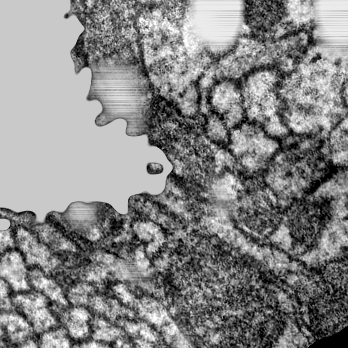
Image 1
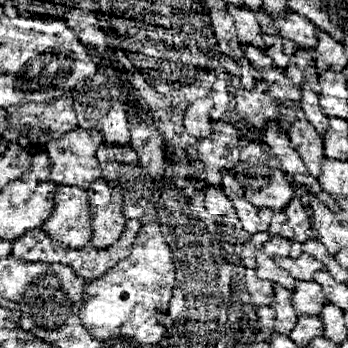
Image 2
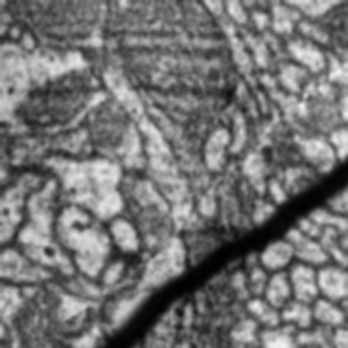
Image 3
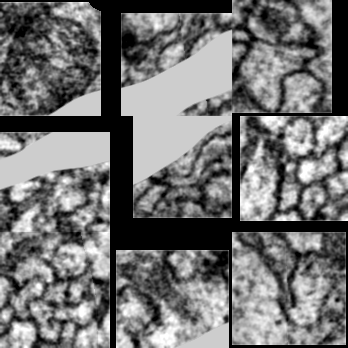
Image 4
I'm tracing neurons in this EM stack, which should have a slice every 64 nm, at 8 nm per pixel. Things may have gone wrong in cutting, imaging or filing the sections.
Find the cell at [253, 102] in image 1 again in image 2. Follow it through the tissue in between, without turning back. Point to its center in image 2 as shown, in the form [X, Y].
[71, 224]

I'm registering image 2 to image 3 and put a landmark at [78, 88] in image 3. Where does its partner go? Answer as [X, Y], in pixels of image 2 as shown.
[62, 58]

